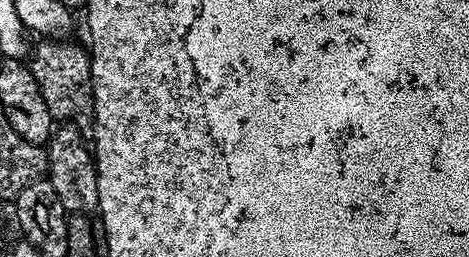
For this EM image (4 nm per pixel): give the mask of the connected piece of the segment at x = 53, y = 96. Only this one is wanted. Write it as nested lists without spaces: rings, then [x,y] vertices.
[[[42,39],[42,43],[31,52],[28,61],[33,77],[39,82],[39,90],[43,94],[43,102],[47,102],[47,110],[54,121],[68,122],[78,126],[92,121],[95,116],[93,103],[93,75],[89,69],[89,53],[77,44],[67,44],[64,39]]]

